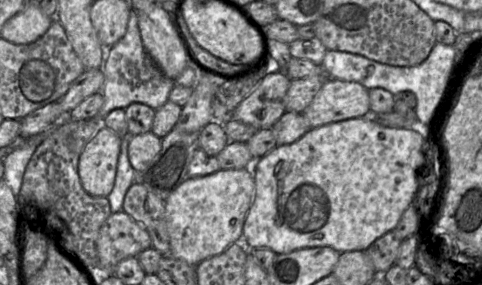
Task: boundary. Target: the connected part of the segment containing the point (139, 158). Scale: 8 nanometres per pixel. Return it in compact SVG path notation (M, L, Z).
M152 131L130 136L128 157L136 173L145 172L161 151L162 139Z

